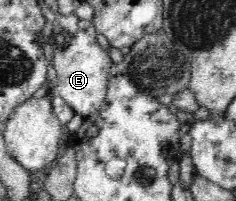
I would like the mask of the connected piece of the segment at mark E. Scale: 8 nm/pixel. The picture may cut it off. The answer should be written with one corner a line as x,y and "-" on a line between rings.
91,29
78,30
69,37
63,48
52,48
50,67
52,77
56,79
53,86
56,94
60,95
73,108
75,114
87,117
100,110
107,94
109,81
108,70
113,62
106,49
104,49
95,37

